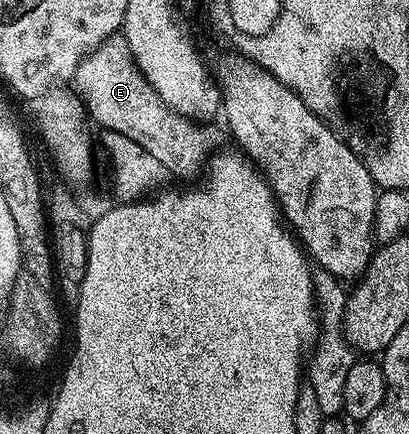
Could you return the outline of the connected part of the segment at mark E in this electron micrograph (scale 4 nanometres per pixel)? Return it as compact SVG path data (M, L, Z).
M120 32L114 34L97 47L89 57L83 58L75 73L74 83L81 84L79 94L84 104L84 109L100 125L103 130L111 130L123 134L123 136L134 140L136 144L150 153L152 157L158 159L162 165L171 173L172 177L183 178L185 180L195 177L204 171L210 156L215 151L222 149L227 141L226 131L220 126L213 126L211 122L200 122L191 118L183 117L175 110L171 110L161 96L157 95L144 74L137 68L136 61L133 60L132 52L129 51L128 40Z

